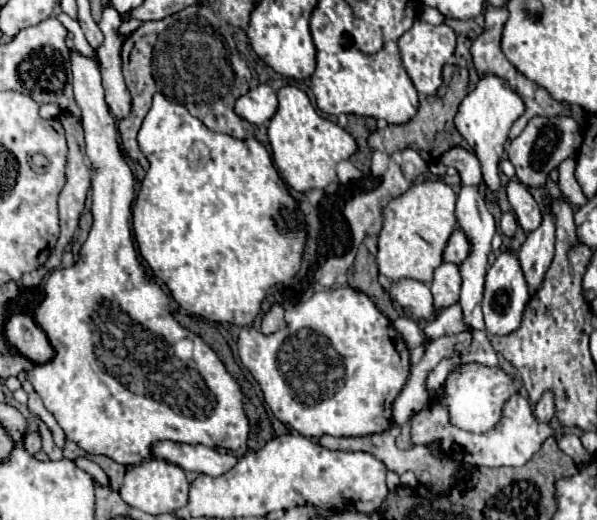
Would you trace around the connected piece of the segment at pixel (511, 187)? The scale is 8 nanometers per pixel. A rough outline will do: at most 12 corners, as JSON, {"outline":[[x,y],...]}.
{"outline":[[508,182],[508,200],[526,234],[542,224],[542,212],[528,188]]}

